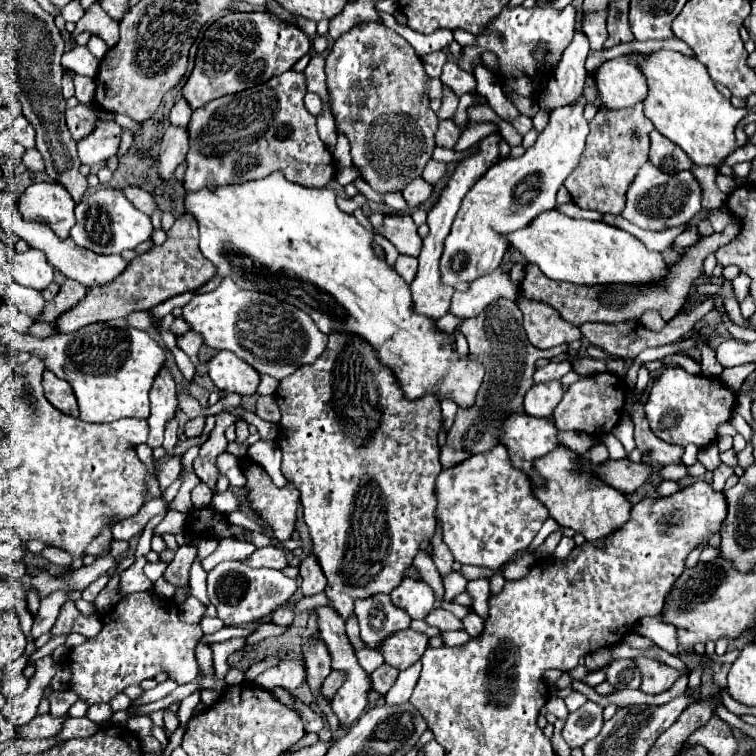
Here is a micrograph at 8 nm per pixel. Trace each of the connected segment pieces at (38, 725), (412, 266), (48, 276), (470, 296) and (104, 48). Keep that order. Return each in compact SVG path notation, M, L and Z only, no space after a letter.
M50 714L34 716L30 724L24 724L24 728L16 728L18 738L22 740L34 740L34 738L52 738L60 730L64 718L52 718Z
M398 256L398 260L396 260L396 264L394 264L394 268L396 268L396 272L410 284L412 280L414 280L414 276L416 276L416 270L418 270L418 260L414 258L414 256Z
M28 248L22 254L12 254L10 268L12 268L12 278L18 284L30 286L34 290L44 290L54 280L54 268L46 260L46 254L42 250Z
M496 268L488 276L482 276L474 284L470 284L470 288L466 292L456 290L448 312L454 314L456 318L460 318L460 322L462 322L466 318L478 316L490 302L494 302L500 296L516 302L518 291L518 286L514 286L510 282L508 274L504 274L500 268Z
M92 34L92 36L90 36L90 42L88 42L88 48L90 48L90 52L92 52L98 60L102 60L102 58L106 56L106 52L108 52L110 46L108 46L100 36Z

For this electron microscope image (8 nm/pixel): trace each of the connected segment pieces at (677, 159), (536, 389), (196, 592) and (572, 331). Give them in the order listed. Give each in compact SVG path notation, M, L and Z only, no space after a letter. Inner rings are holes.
M652 130L650 134L650 162L662 170L662 172L678 172L678 170L690 170L692 160L686 156L684 150L680 150L676 144L672 144L668 138L664 138L658 130Z
M560 380L546 382L546 384L534 384L524 398L524 408L530 416L538 416L538 418L552 416L554 408L562 400L562 394L564 390L562 390Z
M200 558L194 560L192 568L190 568L190 594L196 596L202 604L208 604L208 596L206 596L206 570L202 568Z
M520 298L520 310L524 314L524 330L528 340L536 348L552 348L582 338L580 328L562 320L560 314L548 304Z

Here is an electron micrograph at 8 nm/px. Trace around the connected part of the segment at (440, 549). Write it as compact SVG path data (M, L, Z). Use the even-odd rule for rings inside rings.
M436 528L436 534L432 538L432 560L434 560L434 564L436 564L442 578L452 572L454 558L452 558L452 552L448 550L448 546L444 544L442 536L440 536L440 528Z

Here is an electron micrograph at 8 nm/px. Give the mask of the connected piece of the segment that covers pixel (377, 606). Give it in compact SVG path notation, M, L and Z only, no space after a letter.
M388 594L356 600L354 612L360 622L360 638L368 648L376 648L392 632L404 630L412 622L402 608L394 608L394 602Z

